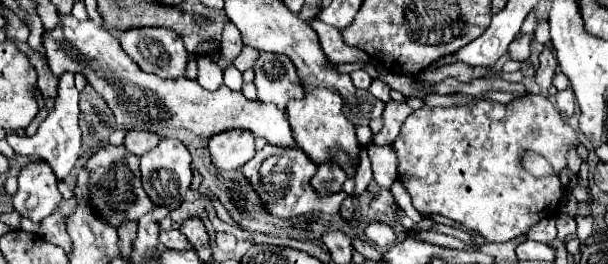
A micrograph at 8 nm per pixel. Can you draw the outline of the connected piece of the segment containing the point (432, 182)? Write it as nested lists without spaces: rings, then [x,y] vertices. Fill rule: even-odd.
[[[526,95],[510,101],[508,105],[490,99],[474,99],[470,105],[434,109],[422,107],[404,121],[392,147],[398,155],[400,181],[410,191],[416,211],[424,215],[448,217],[454,223],[476,231],[480,237],[484,237],[484,241],[502,243],[526,235],[532,225],[550,215],[556,215],[566,193],[566,187],[560,181],[560,173],[568,165],[568,153],[578,145],[578,133],[562,119],[548,97]],[[524,151],[540,153],[552,165],[552,175],[530,175],[522,165]]]

